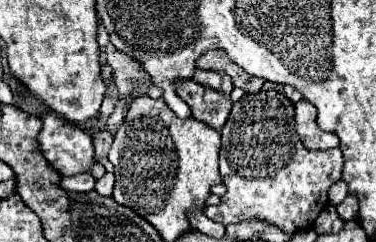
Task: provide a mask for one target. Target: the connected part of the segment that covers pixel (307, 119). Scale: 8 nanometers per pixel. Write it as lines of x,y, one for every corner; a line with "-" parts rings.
301,100
295,104
295,130
297,130
303,146
309,150
337,148
339,138
335,134
319,130
315,116
317,116
317,110
309,102

